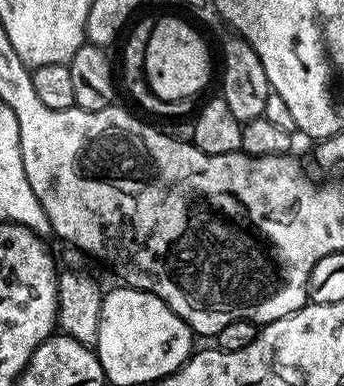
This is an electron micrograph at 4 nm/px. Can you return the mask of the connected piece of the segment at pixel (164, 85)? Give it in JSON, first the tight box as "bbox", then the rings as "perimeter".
{"bbox":[145,16,212,100],"perimeter":[[[164,16],[152,25],[150,42],[146,43],[145,80],[150,90],[162,100],[192,100],[212,76],[212,56],[208,44],[176,16]]]}

